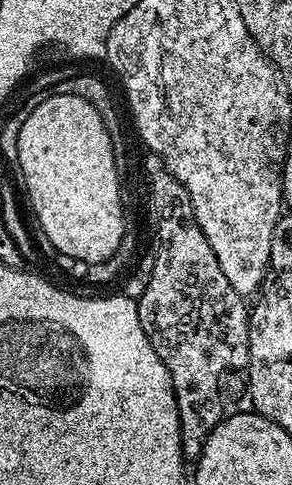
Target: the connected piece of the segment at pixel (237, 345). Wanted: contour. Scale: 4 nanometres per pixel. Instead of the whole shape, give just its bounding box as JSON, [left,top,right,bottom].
[136,153,249,460]

